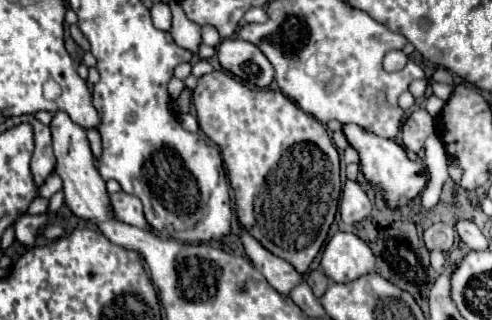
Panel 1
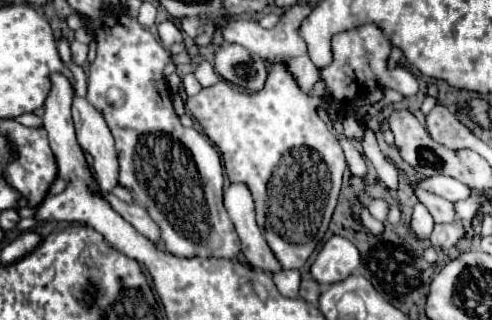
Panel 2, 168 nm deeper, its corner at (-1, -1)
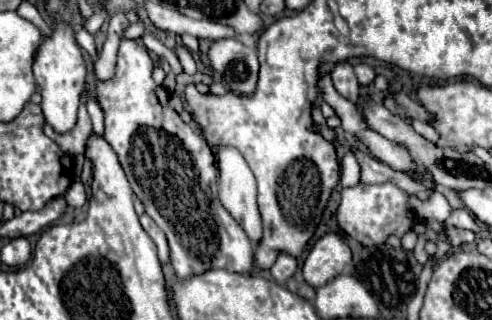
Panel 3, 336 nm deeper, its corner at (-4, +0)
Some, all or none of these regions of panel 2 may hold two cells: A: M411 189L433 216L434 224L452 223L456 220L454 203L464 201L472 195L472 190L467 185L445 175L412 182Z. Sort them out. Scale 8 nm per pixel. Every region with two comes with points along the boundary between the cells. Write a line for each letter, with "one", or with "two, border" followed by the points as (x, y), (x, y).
A: two, border (418, 182), (426, 190), (442, 196), (453, 204)

